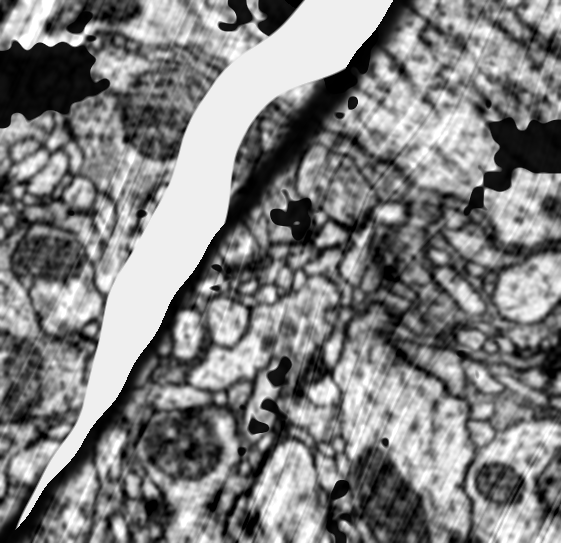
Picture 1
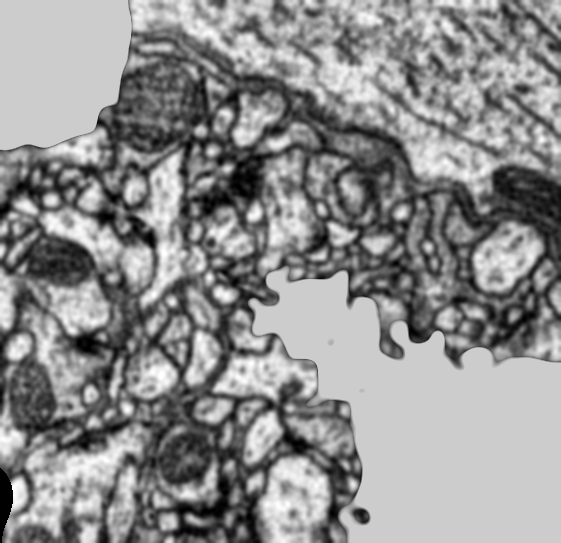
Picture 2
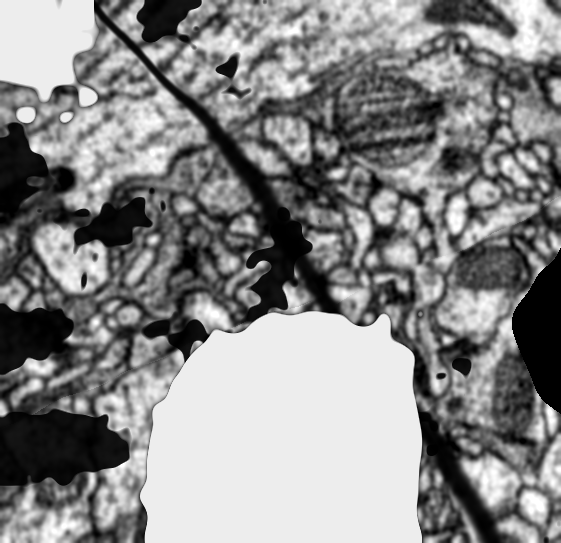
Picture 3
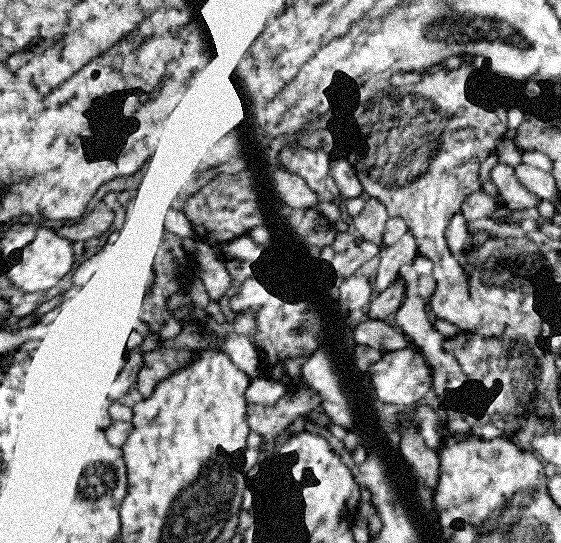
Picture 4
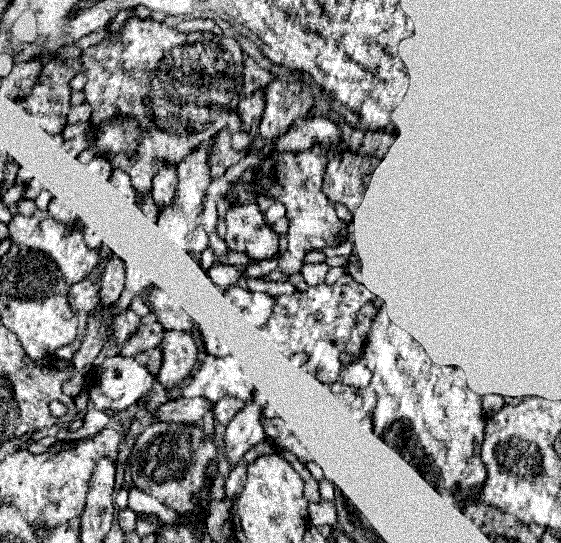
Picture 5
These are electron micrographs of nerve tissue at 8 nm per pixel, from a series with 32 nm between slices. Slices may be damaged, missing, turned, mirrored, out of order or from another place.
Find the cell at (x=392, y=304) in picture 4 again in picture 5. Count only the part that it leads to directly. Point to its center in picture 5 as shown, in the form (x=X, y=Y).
(x=125, y=323)

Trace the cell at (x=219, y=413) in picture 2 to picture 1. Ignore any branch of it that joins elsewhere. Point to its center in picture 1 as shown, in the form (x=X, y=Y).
(x=176, y=397)

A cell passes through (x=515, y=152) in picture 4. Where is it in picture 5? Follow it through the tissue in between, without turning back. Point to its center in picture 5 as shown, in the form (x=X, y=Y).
(x=80, y=114)

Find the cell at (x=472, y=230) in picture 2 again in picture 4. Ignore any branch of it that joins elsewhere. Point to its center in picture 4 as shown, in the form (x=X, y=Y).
(x=97, y=221)

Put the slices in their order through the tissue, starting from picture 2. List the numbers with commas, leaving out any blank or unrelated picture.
2, 5, 3, 1, 4

